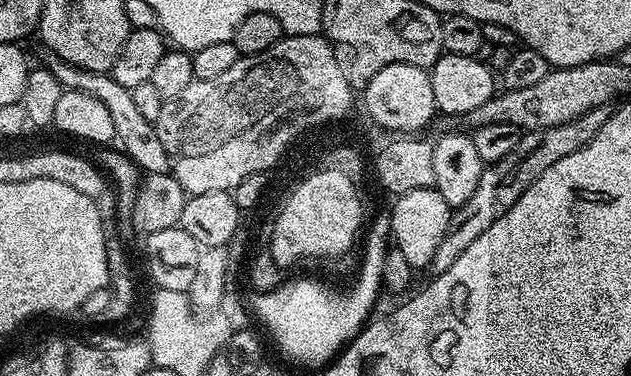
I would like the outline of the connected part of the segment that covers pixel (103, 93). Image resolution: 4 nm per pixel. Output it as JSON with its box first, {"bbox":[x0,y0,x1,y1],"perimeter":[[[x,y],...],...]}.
{"bbox":[46,56,169,174],"perimeter":[[[55,56],[49,57],[49,59],[49,62],[46,62],[46,68],[52,73],[54,80],[58,80],[58,84],[65,90],[84,90],[90,96],[102,100],[102,104],[106,106],[106,112],[110,112],[110,120],[114,120],[115,141],[118,143],[119,149],[125,150],[136,161],[136,165],[144,174],[169,173],[166,148],[162,148],[162,140],[158,140],[154,123],[146,120],[146,116],[142,116],[142,112],[138,112],[132,91],[122,88],[122,84],[118,84],[118,80],[114,80],[111,73],[99,74],[83,70]]]}

